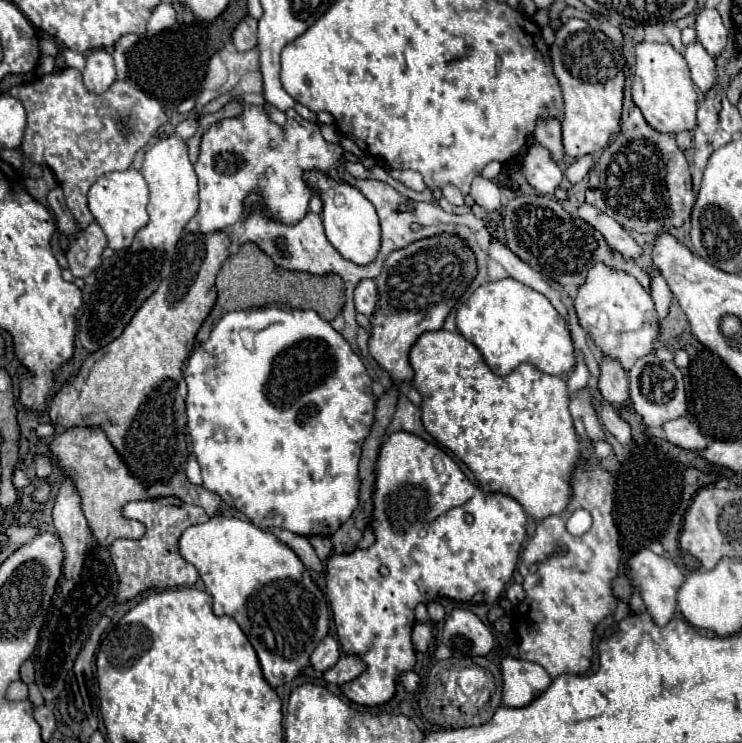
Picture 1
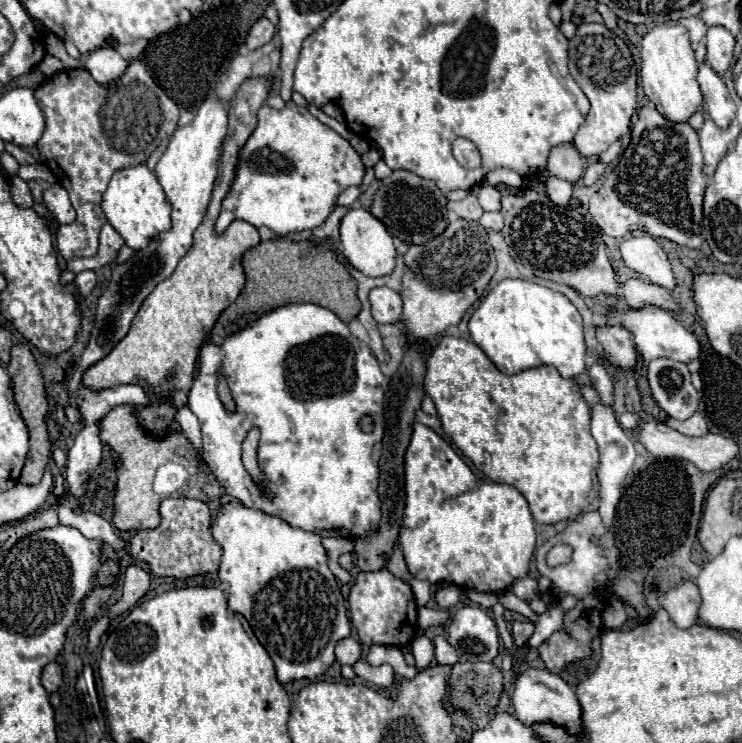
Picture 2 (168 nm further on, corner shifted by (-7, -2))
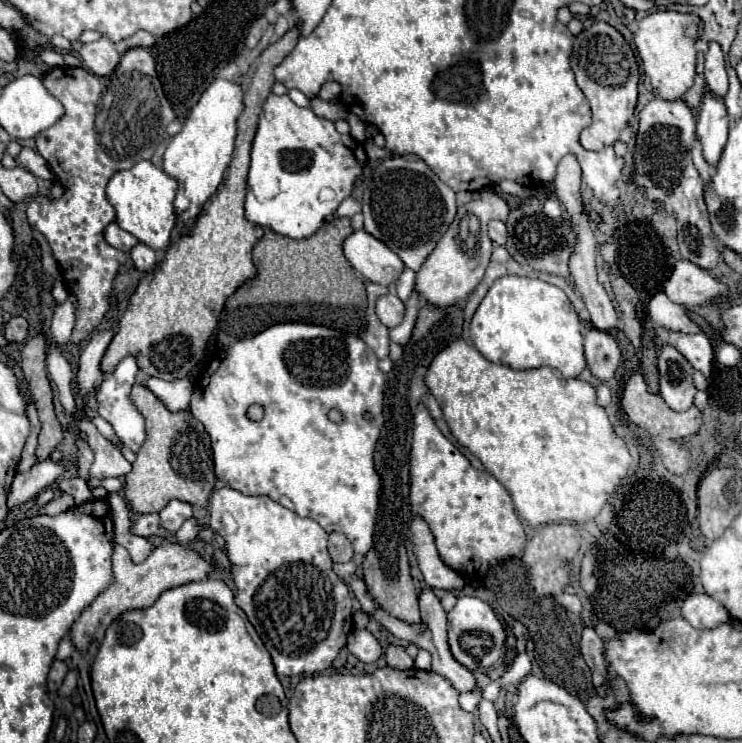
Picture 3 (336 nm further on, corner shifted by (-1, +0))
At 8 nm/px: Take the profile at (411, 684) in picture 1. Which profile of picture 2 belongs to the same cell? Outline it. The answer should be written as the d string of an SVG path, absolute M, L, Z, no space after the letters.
M360 659L353 665L353 669L360 679L371 682L378 687L386 688L395 681L394 670L389 664L372 667L366 661Z

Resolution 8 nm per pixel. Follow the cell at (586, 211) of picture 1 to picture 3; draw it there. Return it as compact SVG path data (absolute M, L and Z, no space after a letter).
M680 260L674 264L668 280L664 280L662 290L672 302L678 302L682 306L696 306L724 294L726 286L716 282L710 274L706 274L692 262Z

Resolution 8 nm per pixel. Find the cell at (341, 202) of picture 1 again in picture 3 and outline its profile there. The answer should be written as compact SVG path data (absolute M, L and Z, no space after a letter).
M364 228L354 230L344 240L344 256L356 272L376 284L392 284L404 270L404 262Z

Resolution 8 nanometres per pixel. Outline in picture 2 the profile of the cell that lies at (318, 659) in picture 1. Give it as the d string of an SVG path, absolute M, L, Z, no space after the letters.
M344 638L340 640L340 644L336 646L336 660L340 664L354 664L362 658L362 644L354 638Z

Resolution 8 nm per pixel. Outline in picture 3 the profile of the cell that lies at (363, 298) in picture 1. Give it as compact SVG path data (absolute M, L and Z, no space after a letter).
M386 294L386 296L378 298L378 302L376 302L376 314L378 314L378 318L380 318L380 322L384 326L394 328L404 318L404 304L400 302L398 296Z

